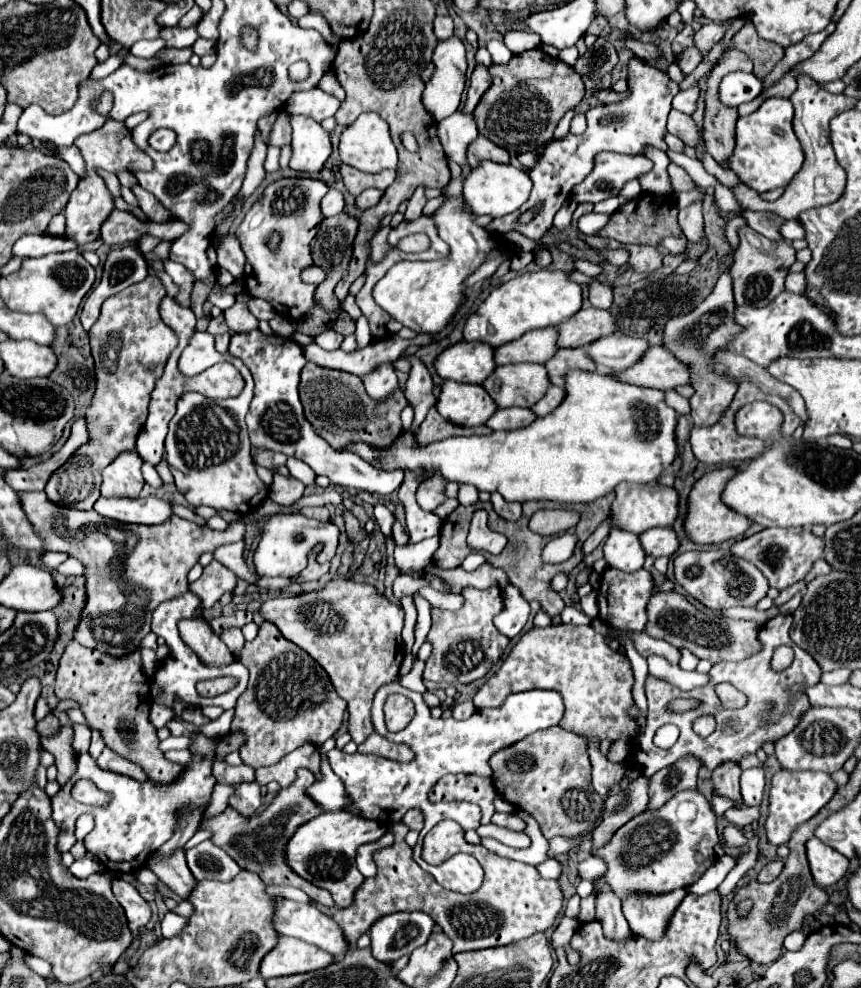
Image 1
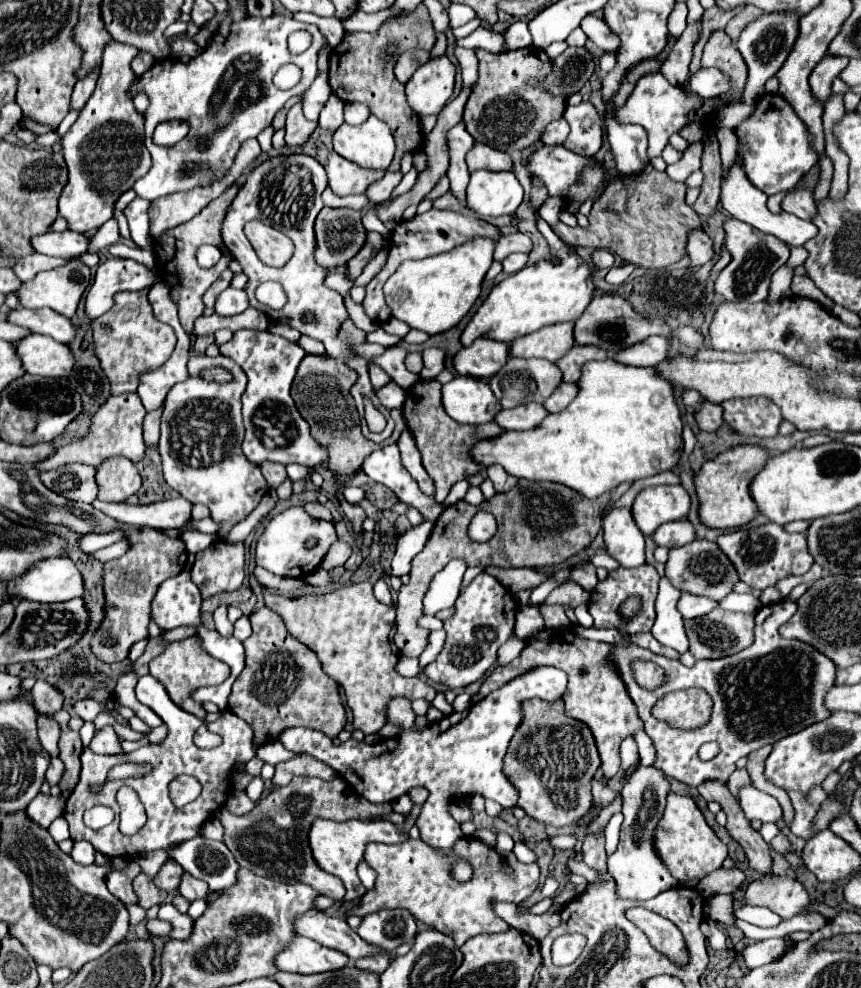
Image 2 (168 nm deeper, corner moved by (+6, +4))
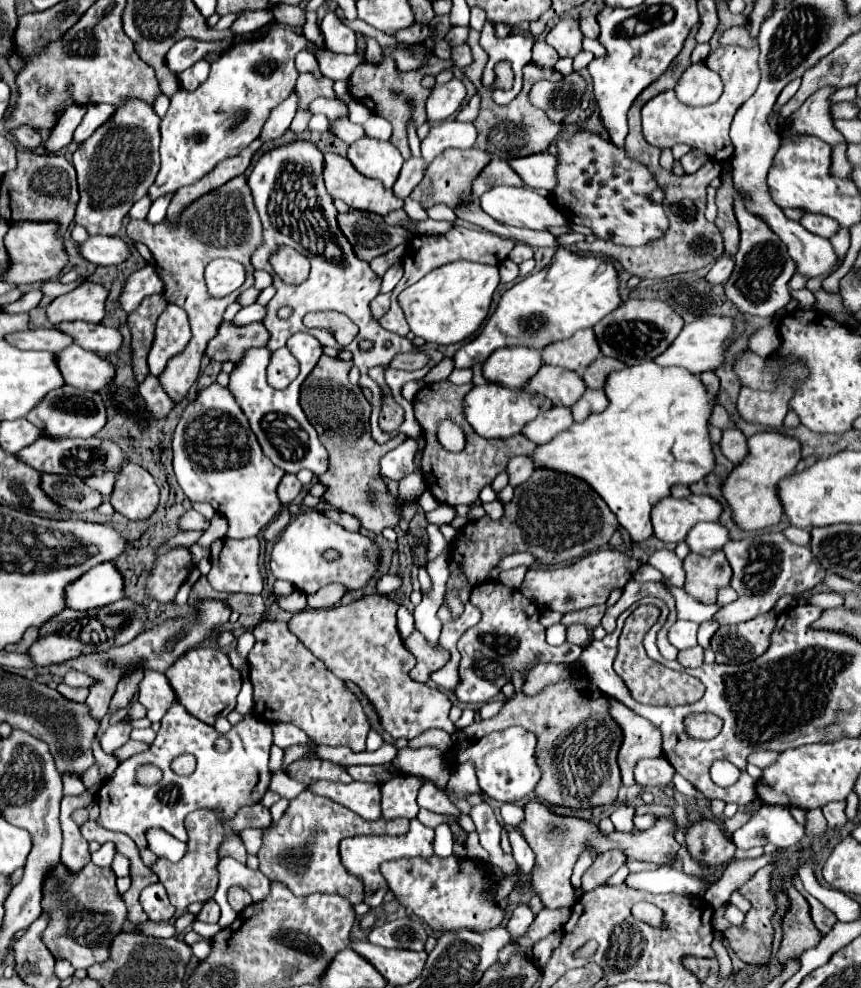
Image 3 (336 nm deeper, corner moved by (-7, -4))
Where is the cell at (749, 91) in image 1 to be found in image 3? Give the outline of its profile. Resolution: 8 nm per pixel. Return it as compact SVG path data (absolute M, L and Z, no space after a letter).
M703 63L689 65L675 85L675 95L687 105L709 105L723 93L723 81Z

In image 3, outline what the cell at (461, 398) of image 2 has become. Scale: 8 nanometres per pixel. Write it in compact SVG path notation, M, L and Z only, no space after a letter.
M487 383L481 387L473 387L467 397L465 397L465 415L469 425L487 439L509 439L511 435L521 433L521 429L535 419L543 409L547 409L549 401L545 399L545 407L543 407L543 399L537 399L537 407L531 405L531 393L527 391L513 391L507 387L499 387L495 383Z

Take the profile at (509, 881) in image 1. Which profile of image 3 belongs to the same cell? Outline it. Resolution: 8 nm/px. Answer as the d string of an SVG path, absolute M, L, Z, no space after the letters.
M437 855L433 857L407 857L407 859L397 859L397 861L387 861L381 865L381 873L387 879L391 891L395 893L397 901L411 911L419 919L423 919L433 931L459 931L459 929L471 929L471 931L487 931L493 927L499 927L503 913L501 909L491 901L495 883L485 877L485 865L479 861L471 859L457 859L455 855L441 859Z

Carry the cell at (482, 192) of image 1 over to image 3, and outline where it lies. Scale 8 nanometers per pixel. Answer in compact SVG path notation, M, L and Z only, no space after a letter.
M493 187L491 191L487 191L485 195L479 197L483 211L487 211L487 215L491 215L493 219L513 225L513 227L525 227L525 229L535 229L535 231L547 231L549 227L565 227L567 225L567 217L555 209L555 205L549 201L549 197L539 195L533 189L517 189L517 187Z

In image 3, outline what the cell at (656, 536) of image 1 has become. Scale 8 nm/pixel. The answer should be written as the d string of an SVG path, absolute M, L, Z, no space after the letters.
M715 521L715 523L697 523L689 531L685 541L691 547L691 551L709 557L729 541L729 531L719 521Z

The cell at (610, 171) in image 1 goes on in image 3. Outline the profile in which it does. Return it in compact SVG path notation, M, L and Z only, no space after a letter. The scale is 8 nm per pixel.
M549 151L539 153L539 155L527 155L523 159L511 159L511 169L521 175L525 185L533 189L545 189L553 191L555 187L555 165L557 157Z

